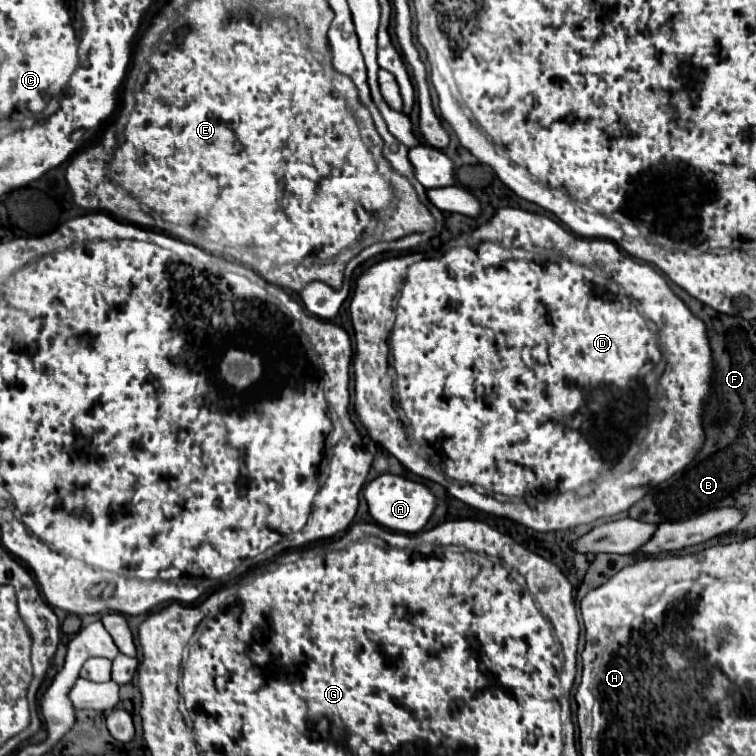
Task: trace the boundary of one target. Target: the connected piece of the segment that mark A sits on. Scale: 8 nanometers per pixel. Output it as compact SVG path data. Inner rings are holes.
M382 474L382 476L374 478L364 488L364 498L368 502L370 516L380 526L384 526L388 530L396 530L396 532L406 532L406 534L420 532L436 508L436 498L424 484L412 482L402 476L394 476L394 474Z

